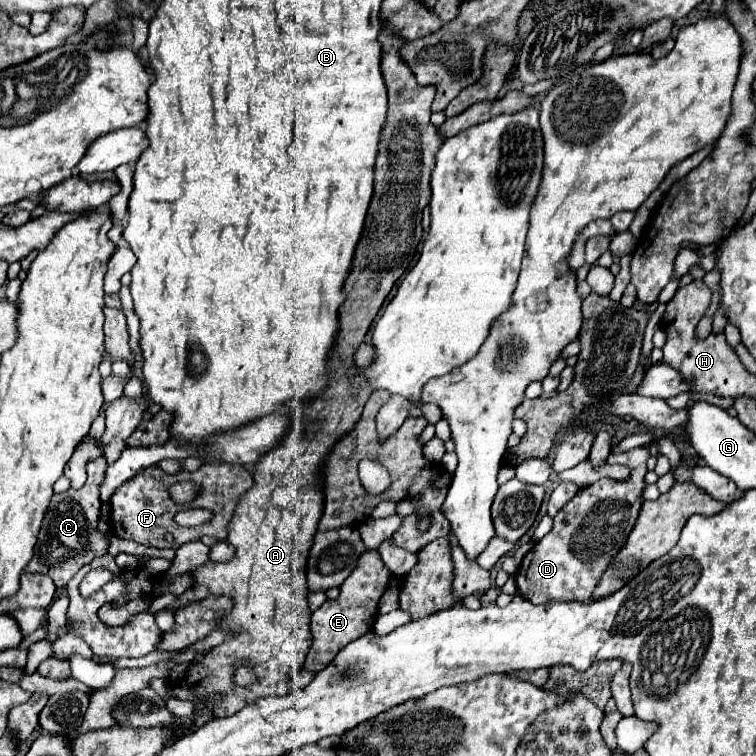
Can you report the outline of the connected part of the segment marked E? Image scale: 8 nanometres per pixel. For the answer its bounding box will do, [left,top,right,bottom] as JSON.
[304,551,392,673]

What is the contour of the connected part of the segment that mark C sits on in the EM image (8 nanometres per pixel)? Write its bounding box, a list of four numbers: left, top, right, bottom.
[24,455,108,587]

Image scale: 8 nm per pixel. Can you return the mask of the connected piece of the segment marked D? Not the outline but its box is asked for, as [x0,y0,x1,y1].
[516,447,650,603]

